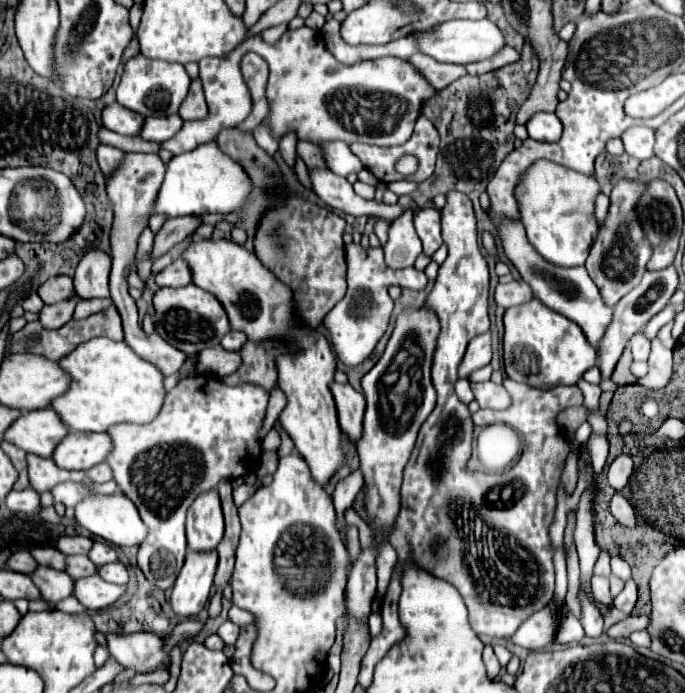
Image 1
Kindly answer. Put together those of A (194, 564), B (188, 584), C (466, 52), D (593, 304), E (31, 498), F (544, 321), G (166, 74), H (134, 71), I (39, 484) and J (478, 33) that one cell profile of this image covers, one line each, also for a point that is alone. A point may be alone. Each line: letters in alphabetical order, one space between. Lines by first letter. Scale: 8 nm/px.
A B
C J
D
E
F
G H
I

